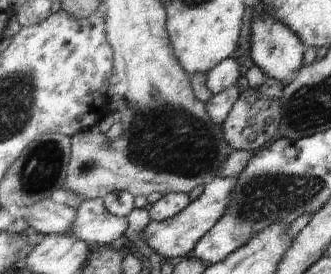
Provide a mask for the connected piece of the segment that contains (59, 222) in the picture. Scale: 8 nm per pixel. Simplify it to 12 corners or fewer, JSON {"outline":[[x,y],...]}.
{"outline":[[54,199],[23,210],[42,235],[66,235],[77,210]]}

